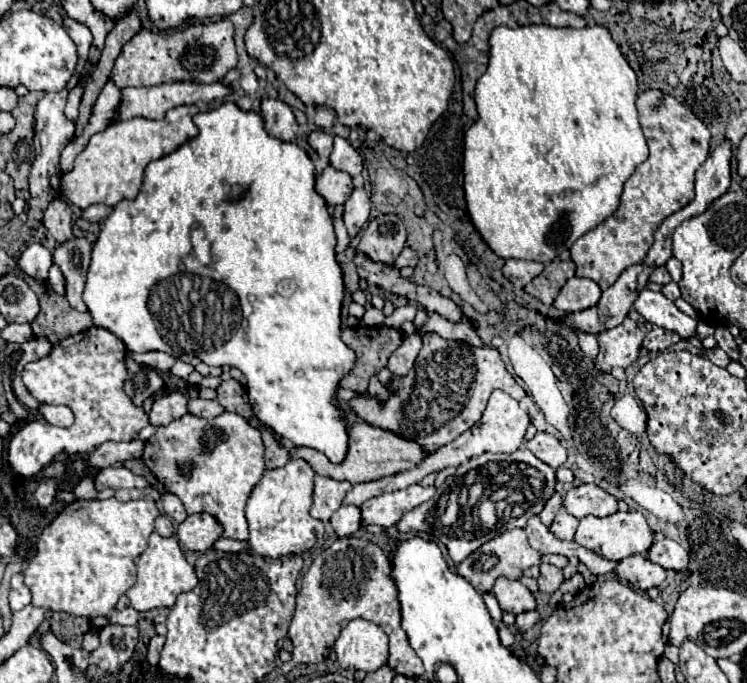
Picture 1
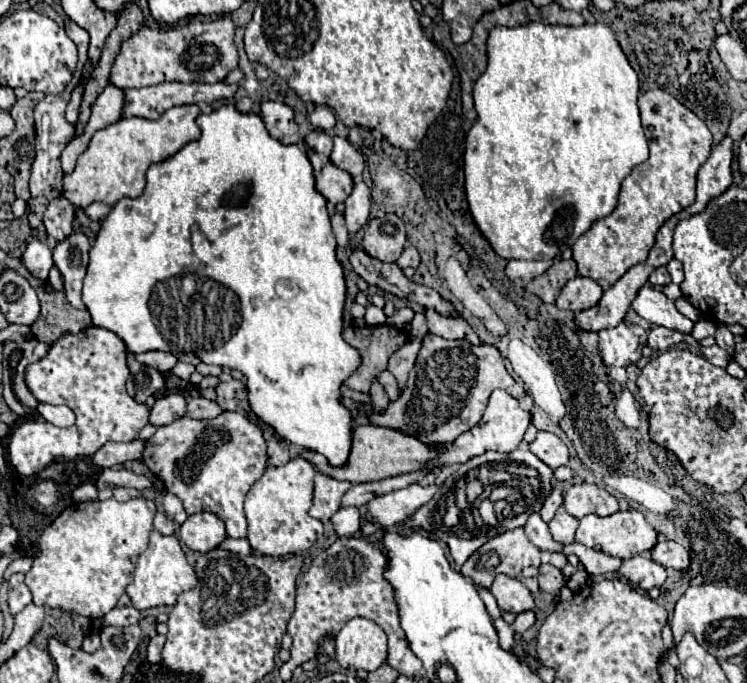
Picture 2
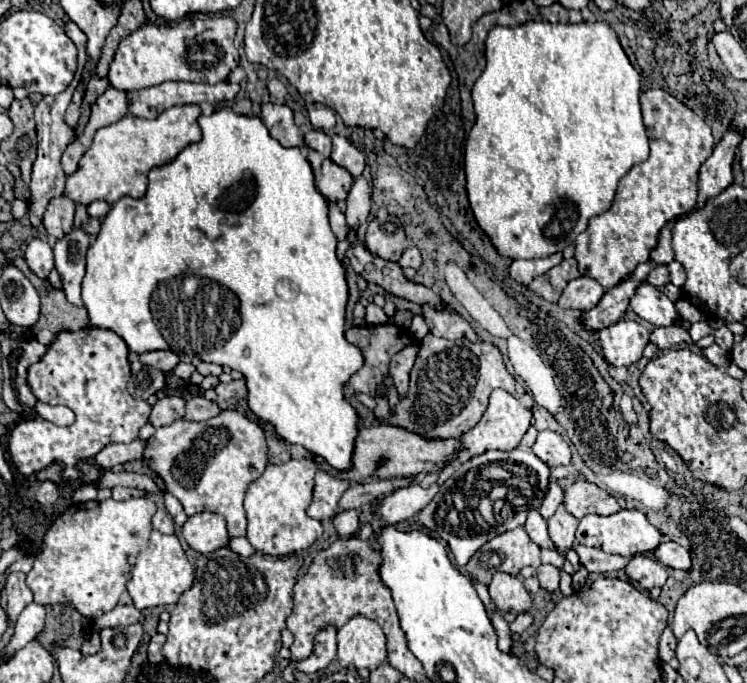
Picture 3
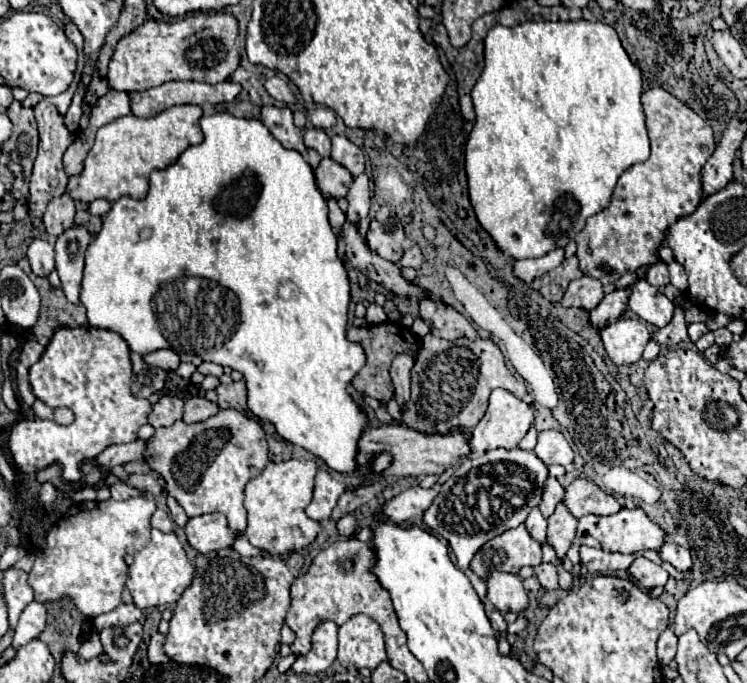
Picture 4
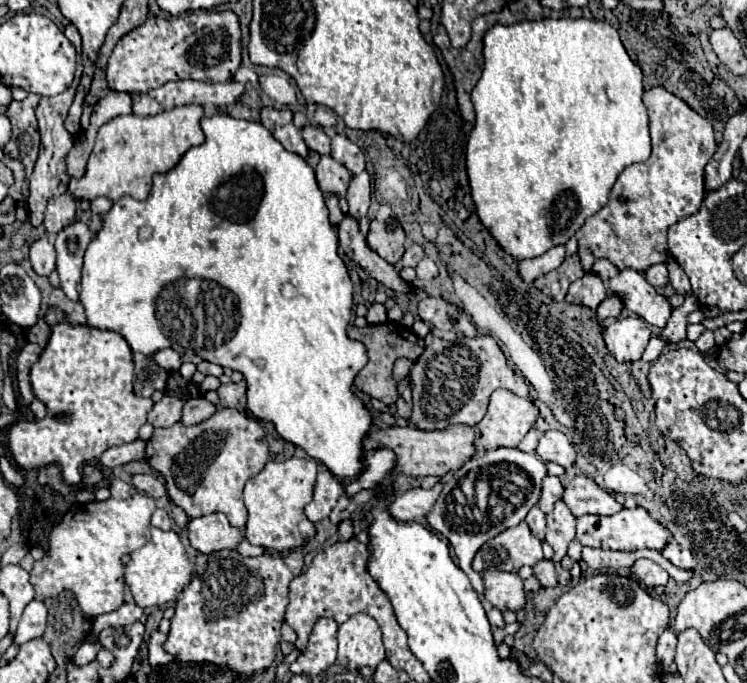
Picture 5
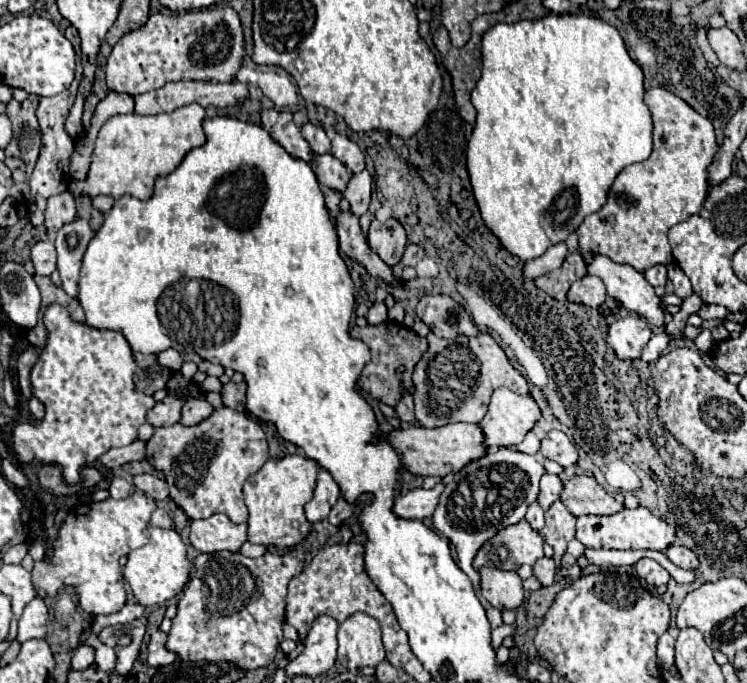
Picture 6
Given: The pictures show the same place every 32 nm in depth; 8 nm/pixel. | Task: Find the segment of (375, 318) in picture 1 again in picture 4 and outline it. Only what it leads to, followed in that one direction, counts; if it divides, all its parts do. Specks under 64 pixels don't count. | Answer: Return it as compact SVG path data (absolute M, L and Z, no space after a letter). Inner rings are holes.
M370 304L368 306L368 312L366 312L366 322L368 324L382 324L386 320L388 320L388 316L386 316L386 312L380 304Z

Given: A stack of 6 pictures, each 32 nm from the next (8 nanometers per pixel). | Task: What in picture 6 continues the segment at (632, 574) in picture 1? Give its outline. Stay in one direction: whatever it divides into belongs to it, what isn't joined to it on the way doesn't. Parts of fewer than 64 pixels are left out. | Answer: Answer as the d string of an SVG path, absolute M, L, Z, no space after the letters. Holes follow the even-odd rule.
M650 558L638 560L636 562L636 572L638 572L640 578L644 578L652 586L668 584L668 580L670 580L670 574L656 560L650 560Z

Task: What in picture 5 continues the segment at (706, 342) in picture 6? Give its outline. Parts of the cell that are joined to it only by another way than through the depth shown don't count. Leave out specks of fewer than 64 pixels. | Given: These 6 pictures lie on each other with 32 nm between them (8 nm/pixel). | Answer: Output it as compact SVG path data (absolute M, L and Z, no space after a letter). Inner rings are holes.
M706 330L706 332L704 332L704 334L702 334L694 344L696 344L696 348L698 348L702 354L706 354L708 350L712 350L712 348L716 346L714 336L712 336L712 332L710 332L710 330Z

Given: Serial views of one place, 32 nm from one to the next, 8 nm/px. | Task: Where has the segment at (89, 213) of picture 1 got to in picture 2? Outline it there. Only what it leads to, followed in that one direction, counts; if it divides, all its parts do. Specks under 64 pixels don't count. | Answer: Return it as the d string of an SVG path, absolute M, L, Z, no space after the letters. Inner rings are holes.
M94 202L86 208L86 216L92 218L92 220L102 220L102 218L108 216L108 212L110 212L110 206L104 204L104 202Z

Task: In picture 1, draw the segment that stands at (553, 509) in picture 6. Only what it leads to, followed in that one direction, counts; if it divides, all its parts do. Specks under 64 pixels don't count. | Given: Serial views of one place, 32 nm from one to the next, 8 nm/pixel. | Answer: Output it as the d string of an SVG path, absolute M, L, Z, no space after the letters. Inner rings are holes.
M562 506L554 518L554 522L550 524L550 532L558 538L558 540L574 540L574 532L578 528L578 518L574 518L572 514L566 512L566 508Z

